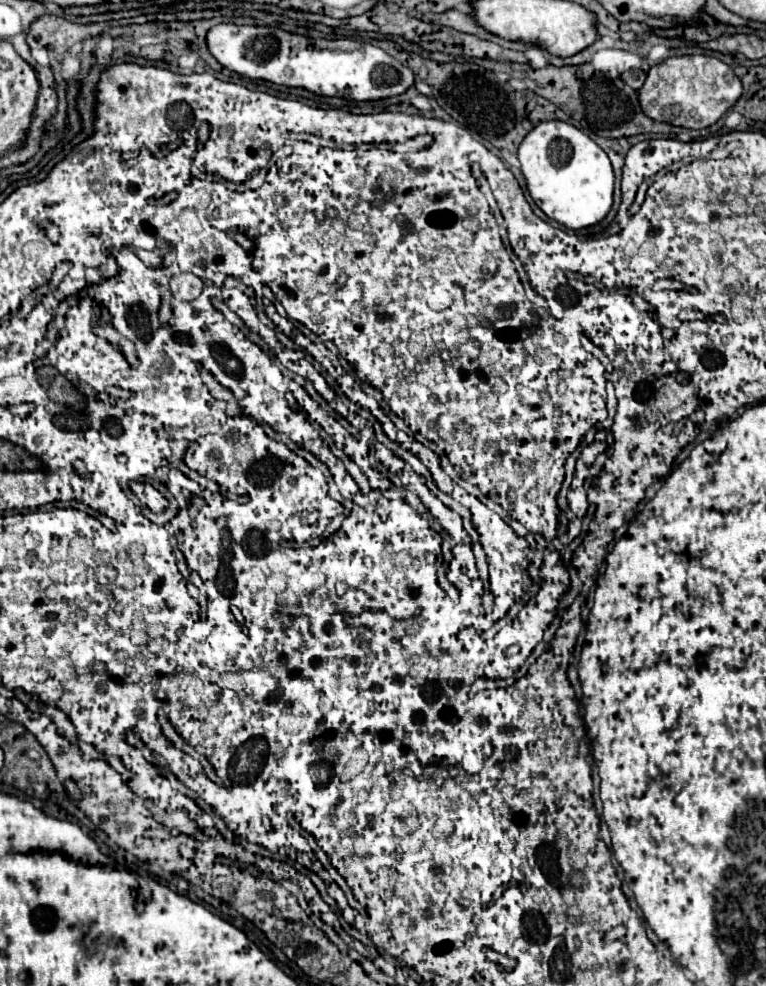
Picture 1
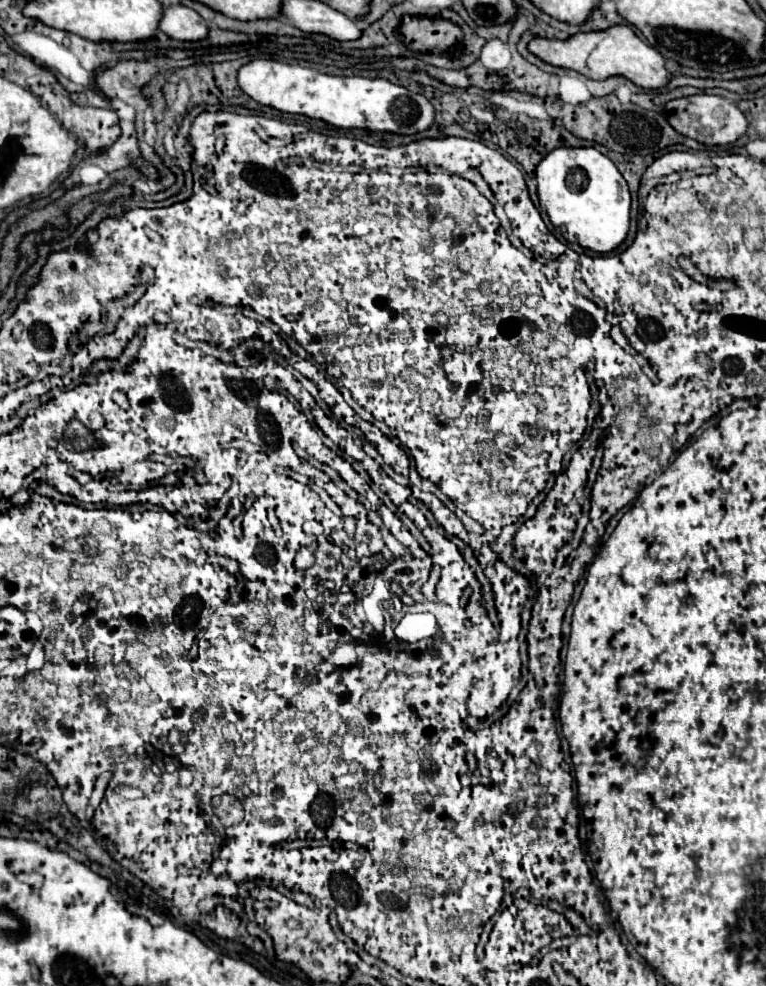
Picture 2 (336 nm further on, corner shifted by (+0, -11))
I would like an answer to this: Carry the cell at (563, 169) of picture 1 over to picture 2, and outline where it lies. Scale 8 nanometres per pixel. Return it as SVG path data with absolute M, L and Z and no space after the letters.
M559 147L549 151L535 169L535 181L541 207L547 211L553 227L569 243L579 243L583 249L591 249L595 253L609 253L627 237L631 205L627 183L617 171L615 163L603 153L599 153L595 147Z

